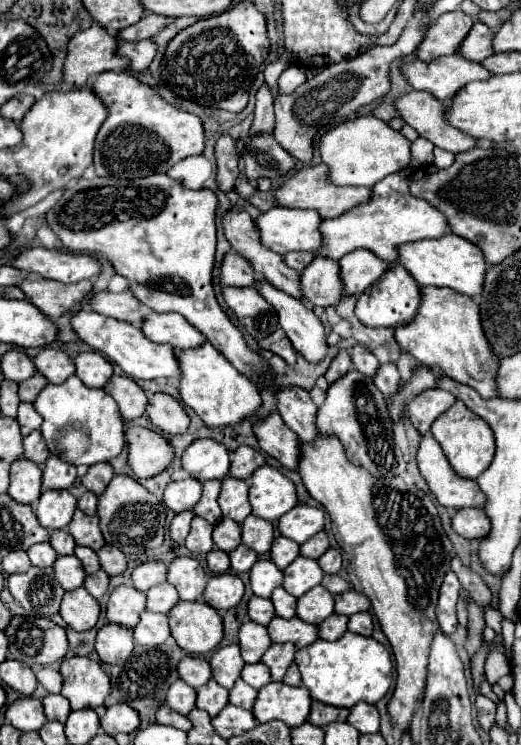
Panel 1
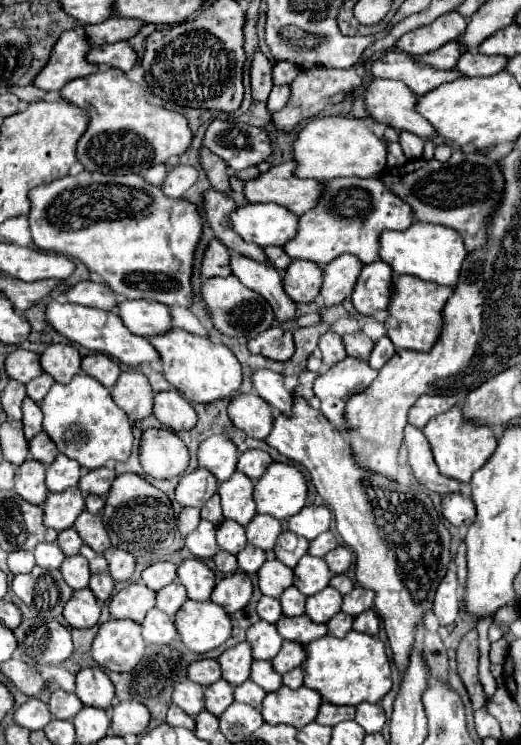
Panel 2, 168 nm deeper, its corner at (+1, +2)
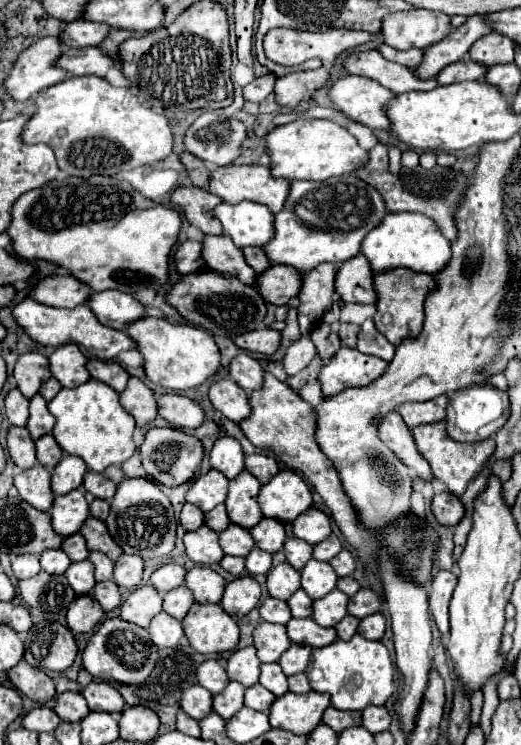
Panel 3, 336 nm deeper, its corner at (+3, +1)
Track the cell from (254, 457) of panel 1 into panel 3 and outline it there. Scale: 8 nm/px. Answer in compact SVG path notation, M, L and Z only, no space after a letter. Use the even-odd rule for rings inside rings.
M252 454L246 456L246 470L250 474L254 474L256 478L260 478L260 482L268 482L272 476L276 476L280 472L278 462L270 456L262 456L262 454Z

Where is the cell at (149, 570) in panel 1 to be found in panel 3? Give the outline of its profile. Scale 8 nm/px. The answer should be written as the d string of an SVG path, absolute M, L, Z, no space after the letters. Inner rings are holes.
M164 564L162 568L158 568L152 574L150 582L158 592L168 592L168 590L174 590L174 588L182 586L184 576L186 576L184 566L180 566L180 564Z

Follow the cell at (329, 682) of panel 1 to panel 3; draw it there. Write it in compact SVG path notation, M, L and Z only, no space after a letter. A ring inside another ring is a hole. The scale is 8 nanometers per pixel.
M356 634L350 642L336 640L330 646L316 648L308 664L308 680L314 692L326 692L332 696L332 704L340 710L364 710L368 704L384 706L398 690L400 672L392 664L390 652L382 642L366 640Z

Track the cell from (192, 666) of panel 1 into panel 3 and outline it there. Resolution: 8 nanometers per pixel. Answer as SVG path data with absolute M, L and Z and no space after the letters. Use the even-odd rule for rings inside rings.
M206 660L204 664L200 664L196 674L198 674L200 686L210 690L212 694L220 694L226 688L226 684L230 682L224 666L220 662L216 662L216 660Z

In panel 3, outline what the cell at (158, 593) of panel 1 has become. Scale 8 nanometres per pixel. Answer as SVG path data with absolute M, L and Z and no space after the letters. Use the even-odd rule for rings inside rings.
M178 586L172 592L164 594L164 612L168 612L176 620L182 620L192 604L194 604L192 592L186 586Z

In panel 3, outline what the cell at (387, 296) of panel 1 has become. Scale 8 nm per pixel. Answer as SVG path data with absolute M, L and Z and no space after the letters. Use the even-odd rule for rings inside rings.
M358 254L356 258L350 258L338 268L334 288L344 302L356 302L356 304L376 302L374 272L362 254Z

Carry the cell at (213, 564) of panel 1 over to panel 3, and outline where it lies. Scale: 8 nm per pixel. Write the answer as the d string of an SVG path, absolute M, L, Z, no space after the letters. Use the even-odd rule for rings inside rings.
M224 556L224 560L220 562L220 566L234 574L234 576L242 576L246 570L244 570L244 558L238 558L238 556Z

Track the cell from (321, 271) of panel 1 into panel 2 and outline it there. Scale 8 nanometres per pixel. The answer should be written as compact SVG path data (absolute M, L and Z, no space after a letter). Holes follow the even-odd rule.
M292 261L282 283L296 303L312 303L322 289L322 269L312 261Z

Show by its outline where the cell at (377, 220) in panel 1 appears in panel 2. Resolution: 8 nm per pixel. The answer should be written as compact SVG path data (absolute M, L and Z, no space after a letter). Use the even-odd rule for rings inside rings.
M378 177L334 179L326 181L326 191L318 201L318 205L300 217L298 233L292 241L284 245L284 251L292 259L308 259L322 267L342 253L352 253L362 263L374 263L380 259L378 241L382 231L386 229L406 231L412 223L416 221L410 205L406 205L406 201L402 201L398 195L390 193L390 189L382 185L382 179Z

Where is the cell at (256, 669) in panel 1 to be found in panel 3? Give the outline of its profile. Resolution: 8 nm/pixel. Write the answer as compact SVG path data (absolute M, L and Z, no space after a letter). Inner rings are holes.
M262 664L262 674L260 674L260 684L268 688L272 694L282 696L288 692L288 678L282 672L280 664Z

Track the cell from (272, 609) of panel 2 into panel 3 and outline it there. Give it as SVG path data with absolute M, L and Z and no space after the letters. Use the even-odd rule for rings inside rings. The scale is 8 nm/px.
M268 598L260 606L260 616L262 616L262 620L272 622L272 624L288 624L292 618L288 604L284 600L276 600L276 598Z

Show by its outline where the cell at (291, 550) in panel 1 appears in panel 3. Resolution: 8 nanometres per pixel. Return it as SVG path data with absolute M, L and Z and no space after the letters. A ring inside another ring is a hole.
M288 538L286 544L284 544L284 554L286 554L286 560L288 564L294 568L294 570L302 570L306 566L306 562L312 558L312 544L304 542L304 540L298 540L298 538Z

